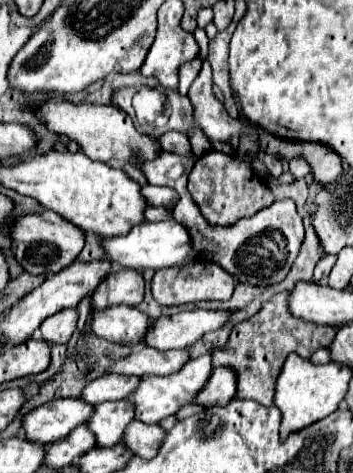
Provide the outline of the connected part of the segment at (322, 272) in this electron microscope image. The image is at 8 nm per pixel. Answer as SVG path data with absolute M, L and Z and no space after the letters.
M324 255L318 261L316 269L314 269L314 281L324 281L328 277L328 273L330 273L330 269L332 269L334 263L336 263L336 255Z

